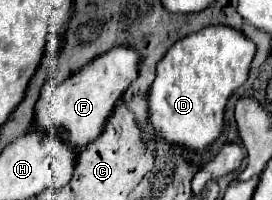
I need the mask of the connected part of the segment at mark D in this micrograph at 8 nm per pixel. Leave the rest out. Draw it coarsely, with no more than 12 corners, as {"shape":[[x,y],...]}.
{"shape":[[226,25],[172,45],[148,91],[154,135],[194,153],[222,135],[254,41]]}

